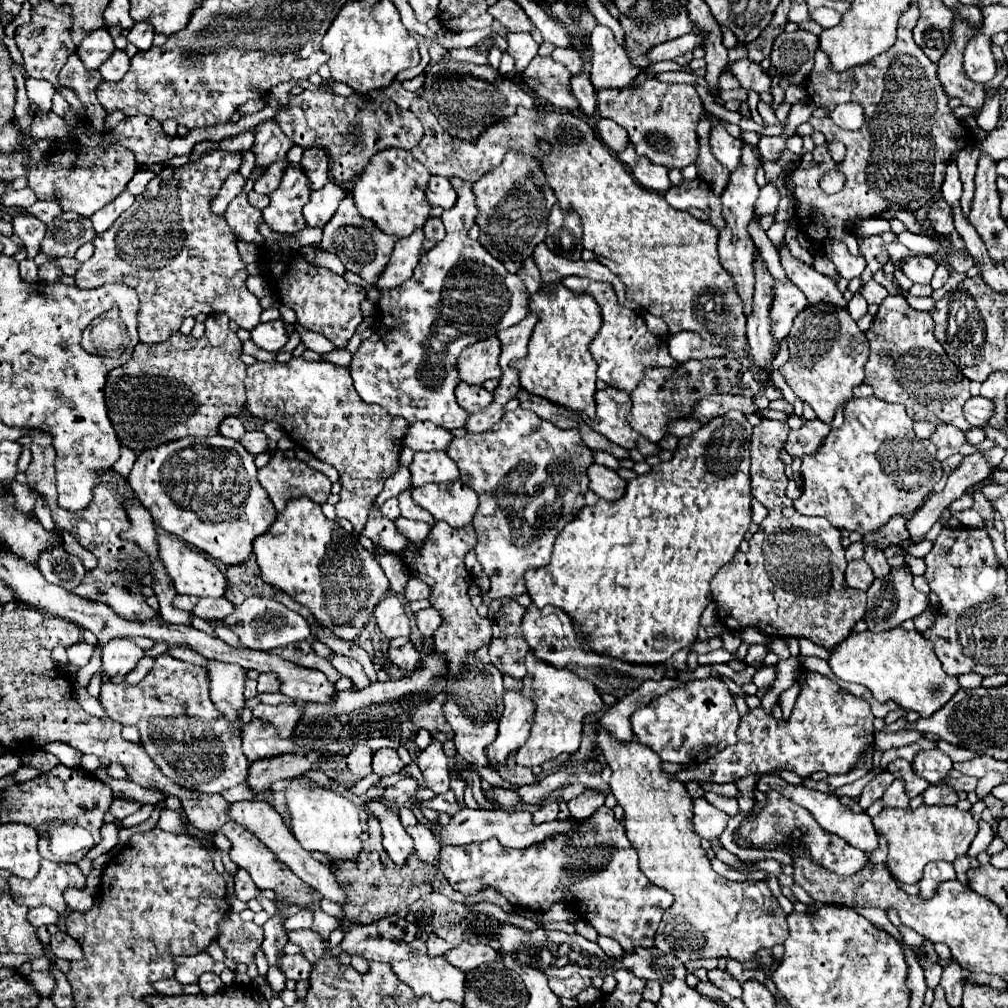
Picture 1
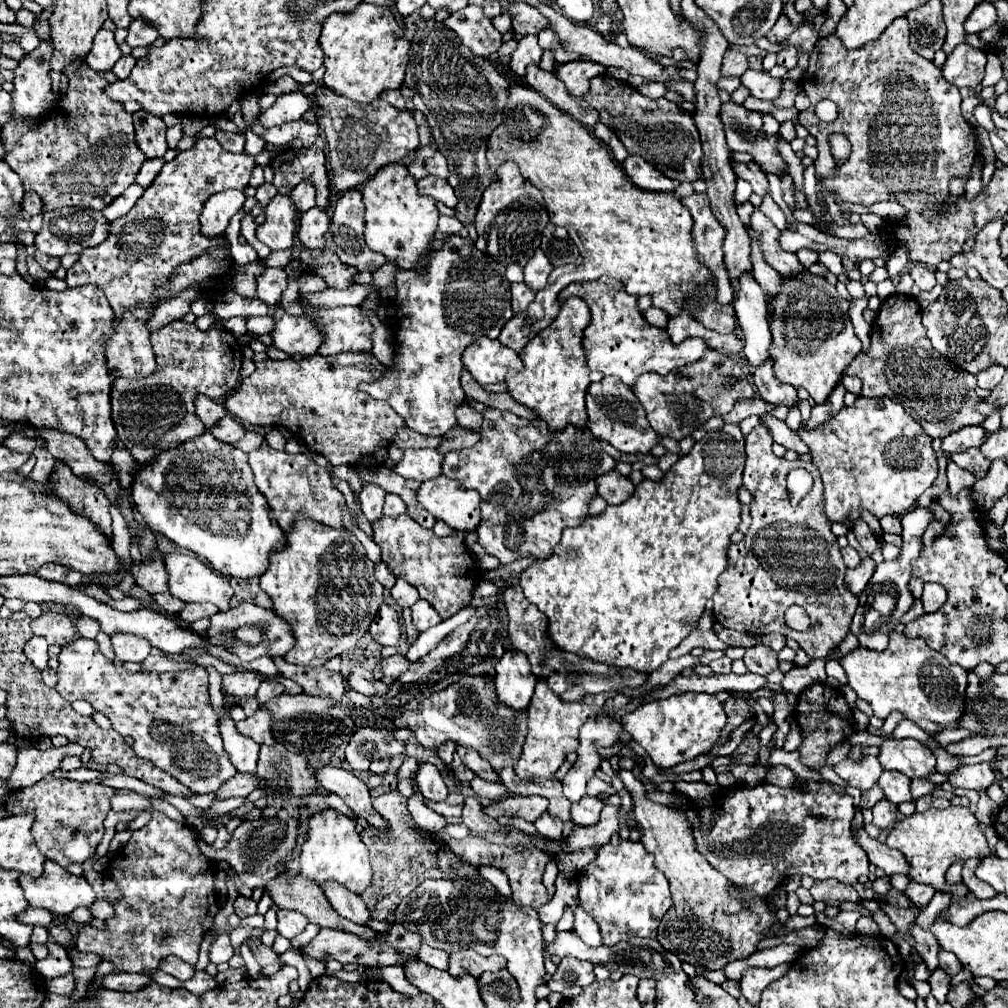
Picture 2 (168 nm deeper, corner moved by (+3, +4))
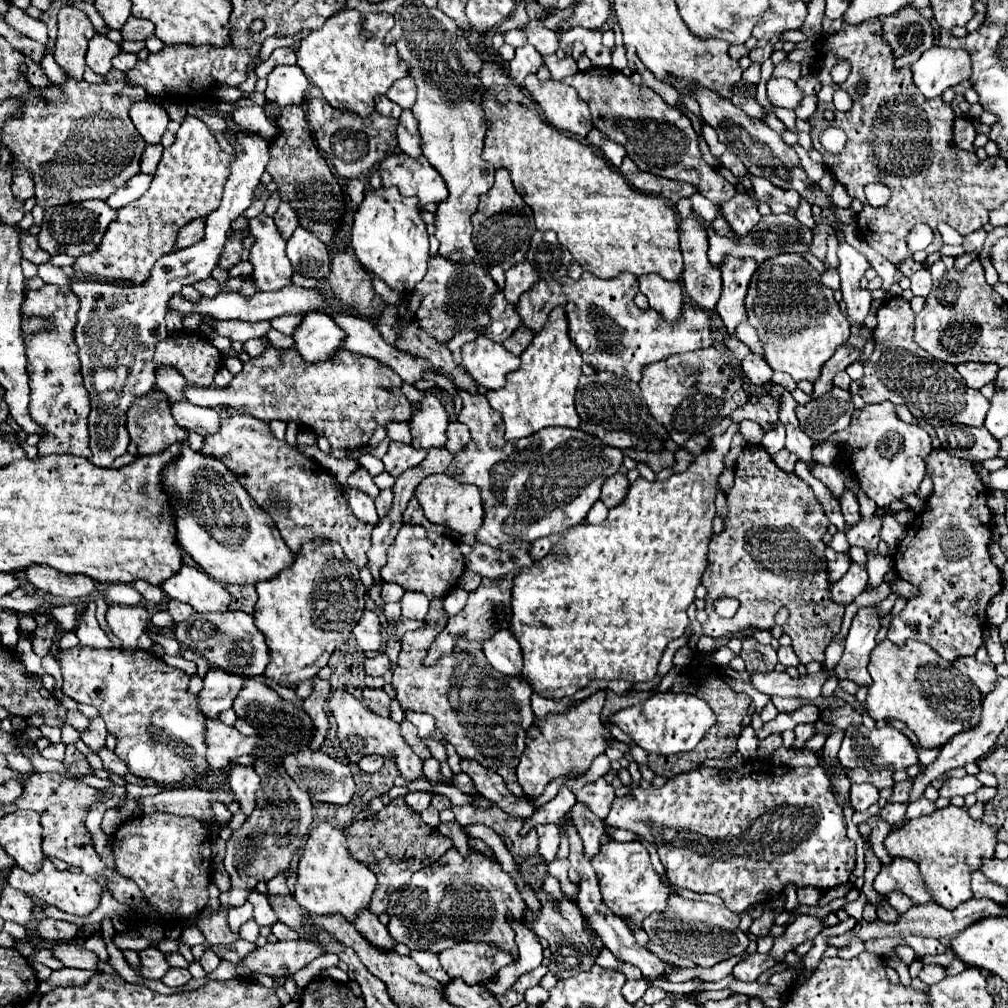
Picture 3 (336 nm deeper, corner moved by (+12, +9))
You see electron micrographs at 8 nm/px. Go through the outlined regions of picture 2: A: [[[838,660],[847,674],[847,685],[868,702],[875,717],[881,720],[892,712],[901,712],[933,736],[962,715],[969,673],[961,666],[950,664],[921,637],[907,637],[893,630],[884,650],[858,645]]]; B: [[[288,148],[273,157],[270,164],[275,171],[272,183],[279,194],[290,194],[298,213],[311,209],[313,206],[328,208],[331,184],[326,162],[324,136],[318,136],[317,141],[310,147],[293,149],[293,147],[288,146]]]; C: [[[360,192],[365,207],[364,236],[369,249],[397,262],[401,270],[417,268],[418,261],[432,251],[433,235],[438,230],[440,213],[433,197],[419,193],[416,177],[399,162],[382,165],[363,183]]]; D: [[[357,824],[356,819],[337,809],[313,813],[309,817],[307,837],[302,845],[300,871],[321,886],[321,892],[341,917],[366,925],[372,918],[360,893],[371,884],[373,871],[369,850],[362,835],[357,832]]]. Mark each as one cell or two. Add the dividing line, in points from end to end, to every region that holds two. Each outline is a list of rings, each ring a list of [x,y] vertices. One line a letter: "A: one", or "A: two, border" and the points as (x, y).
A: one
B: two, border (290, 194), (304, 178), (308, 178), (315, 190), (316, 205)
C: one
D: two, border (321, 885), (326, 879), (333, 879), (359, 894)

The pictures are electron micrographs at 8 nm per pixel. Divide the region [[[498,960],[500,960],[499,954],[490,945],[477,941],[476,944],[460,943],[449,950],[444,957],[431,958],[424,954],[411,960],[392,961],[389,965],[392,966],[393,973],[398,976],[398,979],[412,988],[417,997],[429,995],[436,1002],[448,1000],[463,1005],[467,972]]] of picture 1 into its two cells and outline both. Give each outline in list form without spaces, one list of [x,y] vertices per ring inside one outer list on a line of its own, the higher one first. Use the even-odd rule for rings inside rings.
[[[477,941],[476,944],[460,943],[444,955],[449,965],[457,967],[464,972],[470,972],[481,965],[492,964],[500,960],[499,954],[485,942]]]
[[[424,954],[413,957],[411,960],[392,961],[389,965],[392,966],[393,973],[398,976],[398,979],[401,979],[405,985],[412,988],[417,997],[429,995],[436,1002],[448,1000],[459,1005],[464,1004],[467,972],[449,965],[444,957],[431,958]]]

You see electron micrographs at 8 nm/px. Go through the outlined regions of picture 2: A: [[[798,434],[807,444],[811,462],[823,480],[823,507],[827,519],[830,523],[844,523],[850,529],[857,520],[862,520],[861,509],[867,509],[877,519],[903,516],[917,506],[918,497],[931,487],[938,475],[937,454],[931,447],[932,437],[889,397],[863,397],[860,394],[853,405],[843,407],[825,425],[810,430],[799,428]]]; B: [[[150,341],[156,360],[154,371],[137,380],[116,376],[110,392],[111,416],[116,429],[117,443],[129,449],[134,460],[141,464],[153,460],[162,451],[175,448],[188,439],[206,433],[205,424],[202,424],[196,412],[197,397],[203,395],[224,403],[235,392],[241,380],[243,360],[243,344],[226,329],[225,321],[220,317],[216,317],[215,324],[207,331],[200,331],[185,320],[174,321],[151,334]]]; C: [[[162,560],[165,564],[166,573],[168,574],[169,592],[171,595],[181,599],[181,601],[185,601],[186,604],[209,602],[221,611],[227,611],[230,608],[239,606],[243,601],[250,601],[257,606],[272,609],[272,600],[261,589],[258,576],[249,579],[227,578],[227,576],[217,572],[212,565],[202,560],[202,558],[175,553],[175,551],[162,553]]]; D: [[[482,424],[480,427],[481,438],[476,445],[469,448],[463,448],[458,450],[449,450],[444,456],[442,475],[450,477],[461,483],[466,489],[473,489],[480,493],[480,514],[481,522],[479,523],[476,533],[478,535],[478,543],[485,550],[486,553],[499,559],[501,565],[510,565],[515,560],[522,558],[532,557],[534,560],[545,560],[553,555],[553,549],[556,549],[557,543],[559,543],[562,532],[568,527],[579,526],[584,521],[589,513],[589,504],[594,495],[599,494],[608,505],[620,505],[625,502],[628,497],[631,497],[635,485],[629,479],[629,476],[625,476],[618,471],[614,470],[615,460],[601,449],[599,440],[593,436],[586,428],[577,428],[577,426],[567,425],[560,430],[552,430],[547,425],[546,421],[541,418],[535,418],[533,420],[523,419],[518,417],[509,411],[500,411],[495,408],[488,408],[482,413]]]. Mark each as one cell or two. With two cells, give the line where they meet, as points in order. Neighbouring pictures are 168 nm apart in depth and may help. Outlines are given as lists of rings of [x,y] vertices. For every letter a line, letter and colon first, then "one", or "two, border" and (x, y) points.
A: one
B: one
C: two, border (230, 578), (229, 584), (233, 591), (229, 600), (230, 607)
D: two, border (613, 470), (602, 472), (594, 480), (597, 493)

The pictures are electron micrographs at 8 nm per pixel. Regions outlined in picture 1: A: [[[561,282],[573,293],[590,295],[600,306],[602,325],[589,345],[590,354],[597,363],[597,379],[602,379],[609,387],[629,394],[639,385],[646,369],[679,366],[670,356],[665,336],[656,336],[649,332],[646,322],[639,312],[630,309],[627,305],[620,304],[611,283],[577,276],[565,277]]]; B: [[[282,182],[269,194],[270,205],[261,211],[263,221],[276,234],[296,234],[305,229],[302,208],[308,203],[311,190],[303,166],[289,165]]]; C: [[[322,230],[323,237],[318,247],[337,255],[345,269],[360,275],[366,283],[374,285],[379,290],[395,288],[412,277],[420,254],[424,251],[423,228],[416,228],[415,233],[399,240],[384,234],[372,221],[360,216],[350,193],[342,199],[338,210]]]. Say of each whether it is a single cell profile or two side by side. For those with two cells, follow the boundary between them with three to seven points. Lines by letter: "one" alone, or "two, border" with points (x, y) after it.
A: one
B: one
C: two, border (397, 240), (393, 245), (389, 261), (375, 280), (375, 285)

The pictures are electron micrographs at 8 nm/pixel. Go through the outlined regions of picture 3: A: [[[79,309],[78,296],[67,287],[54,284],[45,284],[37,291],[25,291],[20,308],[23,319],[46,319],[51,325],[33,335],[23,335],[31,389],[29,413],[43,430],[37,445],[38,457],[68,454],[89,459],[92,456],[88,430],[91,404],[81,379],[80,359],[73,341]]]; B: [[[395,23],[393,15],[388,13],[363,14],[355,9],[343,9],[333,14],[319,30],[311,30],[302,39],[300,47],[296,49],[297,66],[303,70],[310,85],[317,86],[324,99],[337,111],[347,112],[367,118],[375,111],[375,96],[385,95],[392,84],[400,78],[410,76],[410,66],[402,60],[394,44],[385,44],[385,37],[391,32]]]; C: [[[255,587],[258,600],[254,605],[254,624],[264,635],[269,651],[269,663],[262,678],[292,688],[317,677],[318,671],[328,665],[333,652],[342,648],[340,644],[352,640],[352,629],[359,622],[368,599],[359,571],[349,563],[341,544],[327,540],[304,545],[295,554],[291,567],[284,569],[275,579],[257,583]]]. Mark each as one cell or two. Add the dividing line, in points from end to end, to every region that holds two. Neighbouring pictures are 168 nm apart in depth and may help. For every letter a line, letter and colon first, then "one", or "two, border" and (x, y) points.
A: one
B: one
C: one

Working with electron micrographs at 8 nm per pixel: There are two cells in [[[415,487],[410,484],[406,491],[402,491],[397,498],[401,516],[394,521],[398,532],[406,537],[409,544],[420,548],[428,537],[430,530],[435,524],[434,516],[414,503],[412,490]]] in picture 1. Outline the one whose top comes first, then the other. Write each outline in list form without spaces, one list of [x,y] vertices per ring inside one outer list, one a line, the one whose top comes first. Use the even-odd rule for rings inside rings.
[[[410,484],[410,487],[408,487],[406,491],[402,491],[402,493],[397,496],[401,516],[405,517],[405,519],[429,523],[430,525],[435,524],[434,516],[431,515],[429,511],[426,511],[426,509],[422,509],[414,503],[412,499],[412,490],[414,489],[415,487]]]
[[[402,516],[396,518],[394,523],[398,532],[406,537],[409,544],[413,544],[413,546],[417,548],[420,548],[424,544],[424,540],[428,537],[430,530],[433,528],[433,525],[429,523],[405,519],[405,517]]]

